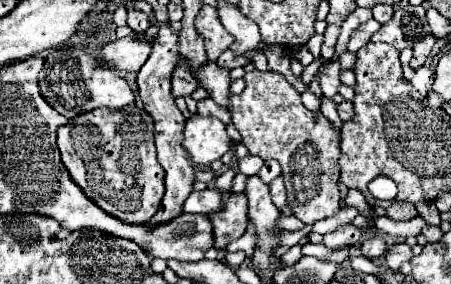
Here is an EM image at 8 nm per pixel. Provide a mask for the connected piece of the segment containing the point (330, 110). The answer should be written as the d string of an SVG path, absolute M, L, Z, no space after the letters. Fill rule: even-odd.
M326 96L320 98L320 112L322 112L336 128L342 126L342 120L338 118L338 112L336 112L336 102L334 102L332 98L326 98Z

